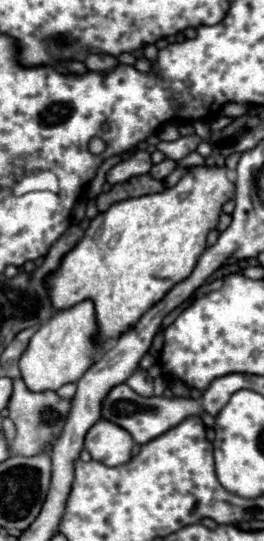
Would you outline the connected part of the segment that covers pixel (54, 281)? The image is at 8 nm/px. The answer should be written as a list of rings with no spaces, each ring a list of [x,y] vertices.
[[[190,166],[176,186],[160,194],[128,198],[112,204],[104,214],[98,214],[90,222],[84,238],[64,256],[60,268],[46,278],[54,308],[64,310],[90,298],[96,306],[96,320],[100,326],[98,338],[102,342],[118,338],[134,326],[148,308],[162,300],[172,284],[178,284],[192,274],[200,254],[206,250],[206,236],[218,226],[222,206],[232,198],[232,192],[234,184],[226,178],[226,166]]]

